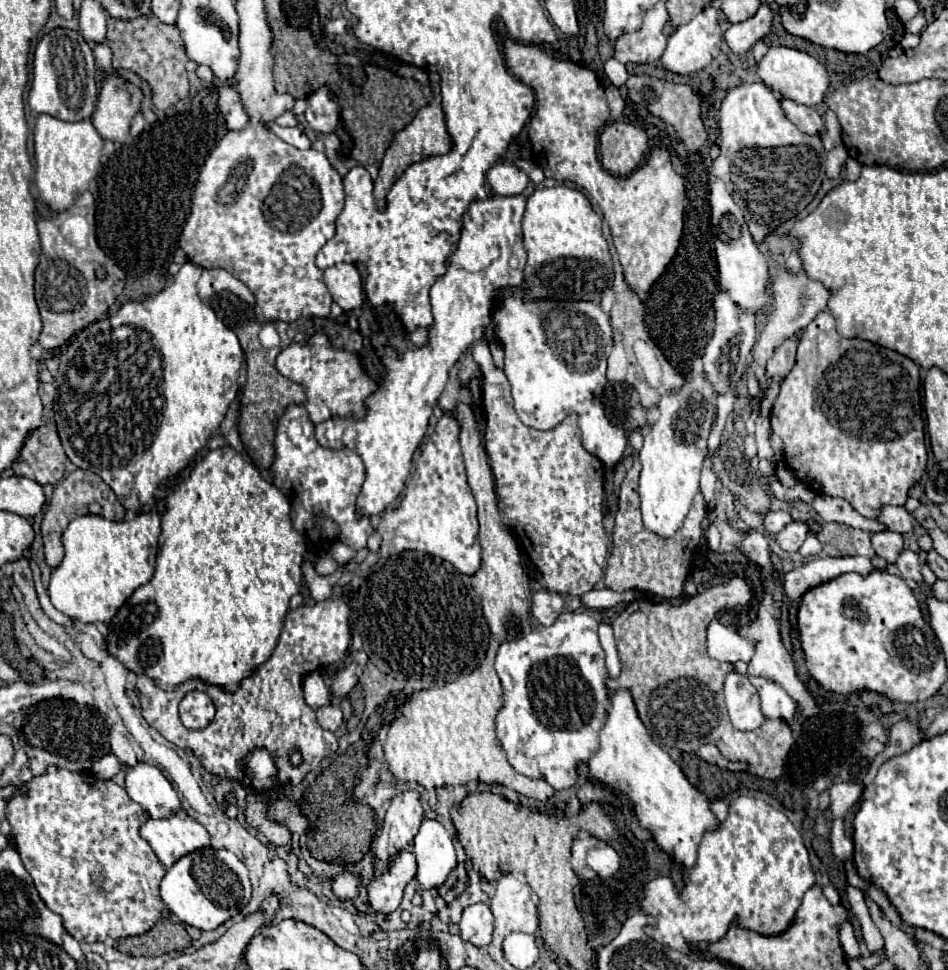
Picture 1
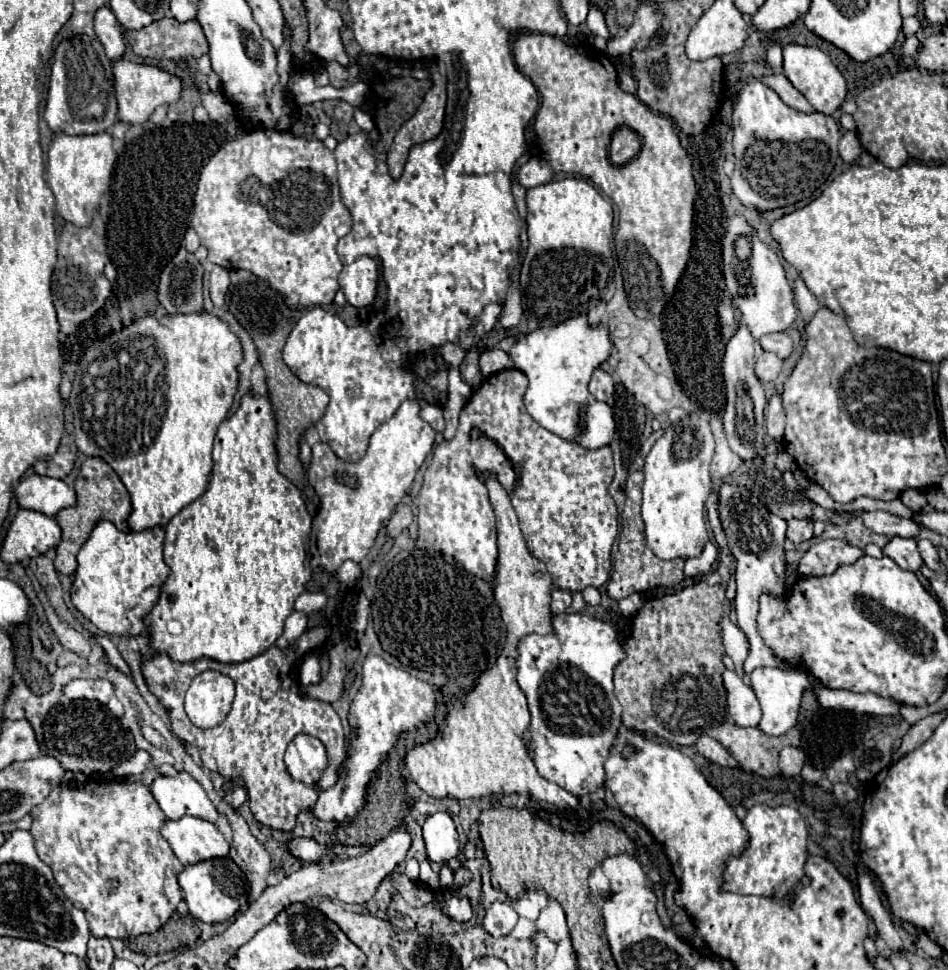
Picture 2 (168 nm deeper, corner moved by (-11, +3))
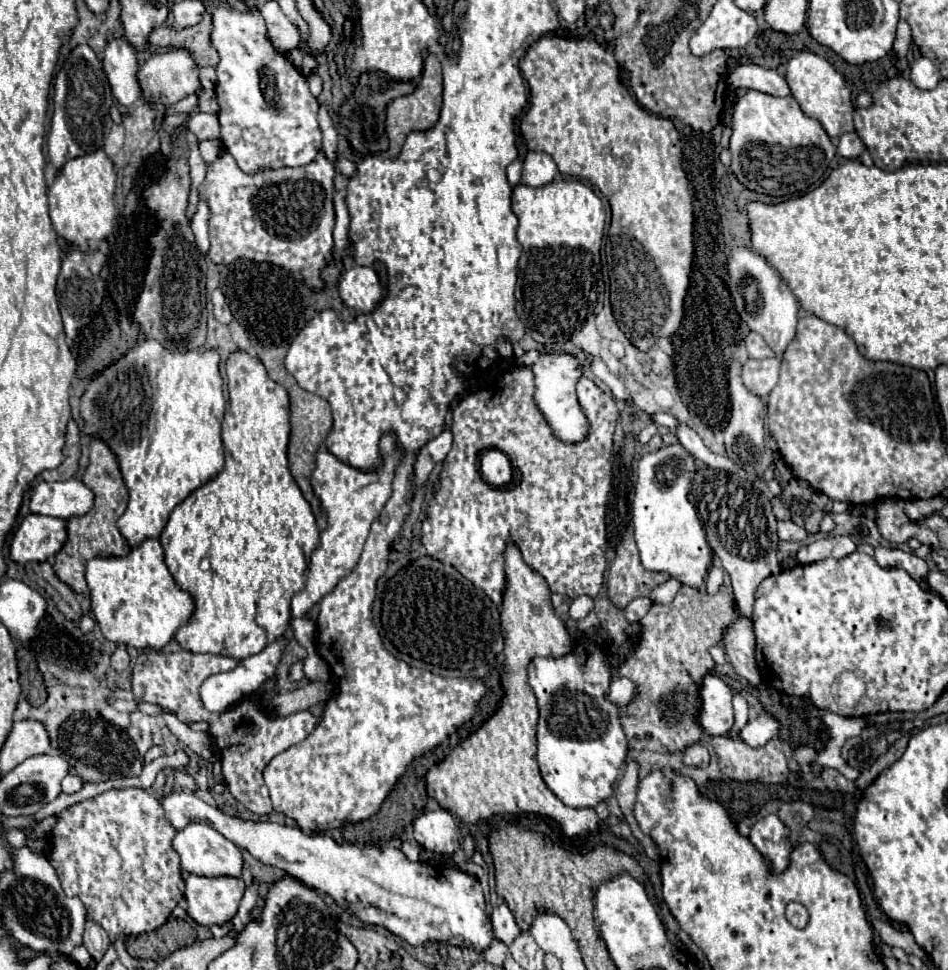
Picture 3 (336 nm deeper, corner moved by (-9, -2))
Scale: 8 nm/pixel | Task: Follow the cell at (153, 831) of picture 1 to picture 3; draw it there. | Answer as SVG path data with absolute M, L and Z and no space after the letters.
M189 823L185 829L177 831L173 839L173 849L179 853L181 869L193 875L205 875L205 877L219 877L219 875L231 875L239 877L243 867L241 851L235 843L225 839L221 833L217 833L207 823Z

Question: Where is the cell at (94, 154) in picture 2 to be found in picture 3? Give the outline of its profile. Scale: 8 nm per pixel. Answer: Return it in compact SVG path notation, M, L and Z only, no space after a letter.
M103 149L69 159L49 187L49 215L55 231L67 241L77 245L81 251L95 251L99 243L113 231L115 223L115 171L113 161Z

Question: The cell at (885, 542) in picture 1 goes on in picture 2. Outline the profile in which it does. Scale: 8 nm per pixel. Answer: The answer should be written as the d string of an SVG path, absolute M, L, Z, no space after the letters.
M899 536L891 538L883 548L883 556L889 556L891 560L895 560L903 570L917 572L923 566L923 558L913 538L899 538Z

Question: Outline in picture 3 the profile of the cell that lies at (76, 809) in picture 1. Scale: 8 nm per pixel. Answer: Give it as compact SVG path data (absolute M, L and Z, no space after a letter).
M111 789L93 799L75 803L57 815L55 825L47 833L47 859L57 869L61 887L69 897L79 897L87 909L87 919L101 925L111 939L121 935L141 935L159 929L183 897L183 877L179 855L173 851L171 839L175 829L165 819L161 803L145 789Z

